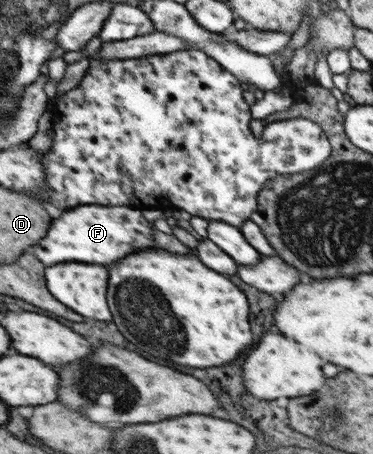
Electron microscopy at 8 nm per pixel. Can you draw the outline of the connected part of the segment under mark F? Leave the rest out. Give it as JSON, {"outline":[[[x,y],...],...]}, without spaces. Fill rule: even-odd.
{"outline":[[[128,206],[112,207],[76,207],[66,211],[60,219],[54,219],[48,237],[34,245],[34,253],[38,259],[52,267],[56,263],[80,261],[80,263],[100,263],[108,265],[118,261],[138,249],[154,247],[156,241],[152,239],[152,225],[144,219],[142,211],[130,209]]]}

